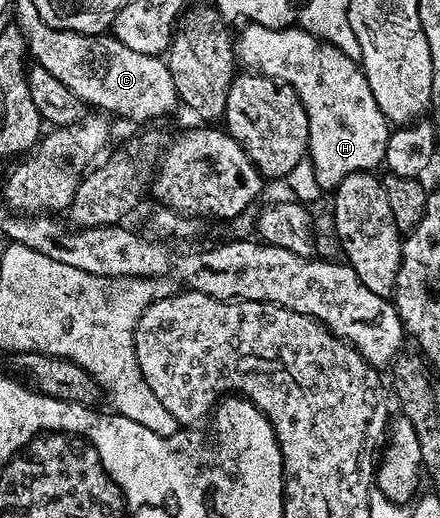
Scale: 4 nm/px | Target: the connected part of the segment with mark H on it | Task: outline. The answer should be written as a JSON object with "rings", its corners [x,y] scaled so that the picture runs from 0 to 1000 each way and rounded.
{"rings":[[[561,44],[545,56],[552,58],[539,64],[534,81],[541,124],[555,135],[591,141],[616,149],[636,164],[666,168],[666,176],[684,191],[702,230],[702,309],[734,369],[761,367],[775,346],[784,346],[784,338],[852,330],[859,328],[859,319],[864,324],[873,317],[870,301],[889,266],[891,243],[880,226],[866,222],[866,207],[857,207],[857,191],[848,191],[848,176],[839,176],[823,124],[809,112],[682,52],[614,56],[600,48]]]}

